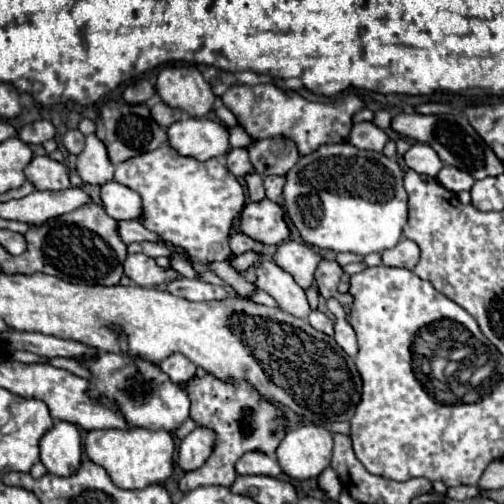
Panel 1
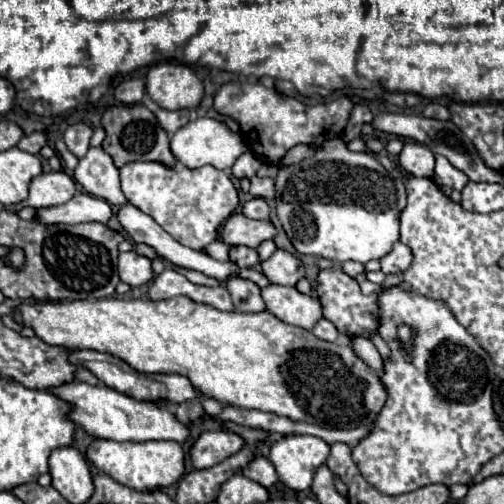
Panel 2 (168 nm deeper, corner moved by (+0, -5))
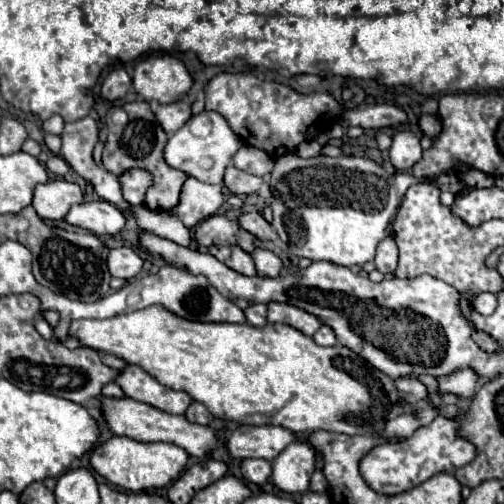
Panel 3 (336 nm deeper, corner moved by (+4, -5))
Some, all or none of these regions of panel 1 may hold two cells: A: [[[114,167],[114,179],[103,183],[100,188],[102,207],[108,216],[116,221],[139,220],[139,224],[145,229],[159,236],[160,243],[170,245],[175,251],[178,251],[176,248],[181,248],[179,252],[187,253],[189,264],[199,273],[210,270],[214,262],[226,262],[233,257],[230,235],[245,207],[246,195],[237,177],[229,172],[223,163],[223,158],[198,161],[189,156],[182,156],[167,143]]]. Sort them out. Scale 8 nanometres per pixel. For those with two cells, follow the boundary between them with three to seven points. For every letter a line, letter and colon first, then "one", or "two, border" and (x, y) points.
A: two, border (113, 179), (130, 187), (140, 198), (141, 215), (139, 219)

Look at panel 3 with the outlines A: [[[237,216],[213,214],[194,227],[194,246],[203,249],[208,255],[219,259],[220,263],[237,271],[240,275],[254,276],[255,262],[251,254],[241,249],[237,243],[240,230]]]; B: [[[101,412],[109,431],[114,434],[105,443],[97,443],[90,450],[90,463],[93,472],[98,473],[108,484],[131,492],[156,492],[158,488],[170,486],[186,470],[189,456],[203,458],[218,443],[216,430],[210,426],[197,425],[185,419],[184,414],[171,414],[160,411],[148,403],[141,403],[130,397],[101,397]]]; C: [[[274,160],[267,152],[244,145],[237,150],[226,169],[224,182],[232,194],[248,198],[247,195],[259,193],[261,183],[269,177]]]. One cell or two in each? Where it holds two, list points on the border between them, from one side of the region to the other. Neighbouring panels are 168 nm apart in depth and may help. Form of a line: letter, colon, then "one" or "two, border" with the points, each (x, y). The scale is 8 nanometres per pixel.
A: two, border (236, 244), (211, 245), (203, 249)
B: two, border (114, 436), (128, 436), (142, 441), (173, 442), (190, 455)
C: two, border (231, 162), (236, 168), (260, 176), (263, 179)

